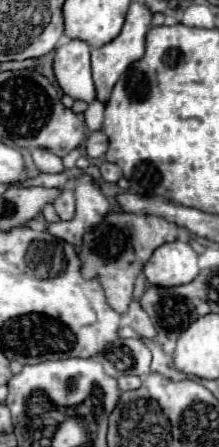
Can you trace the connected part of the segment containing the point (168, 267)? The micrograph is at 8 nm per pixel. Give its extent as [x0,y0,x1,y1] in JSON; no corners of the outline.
[144,240,198,288]

